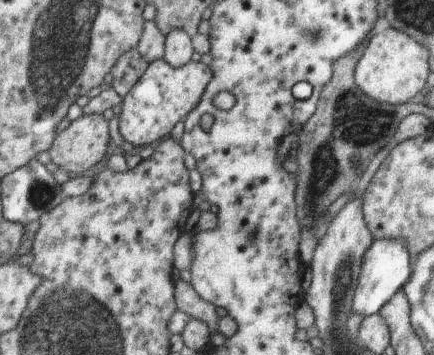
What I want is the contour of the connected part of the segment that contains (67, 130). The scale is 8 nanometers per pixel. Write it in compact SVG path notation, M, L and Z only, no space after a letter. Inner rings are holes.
M101 114L83 115L60 131L49 151L49 157L67 174L81 173L103 159L107 143L109 123Z

